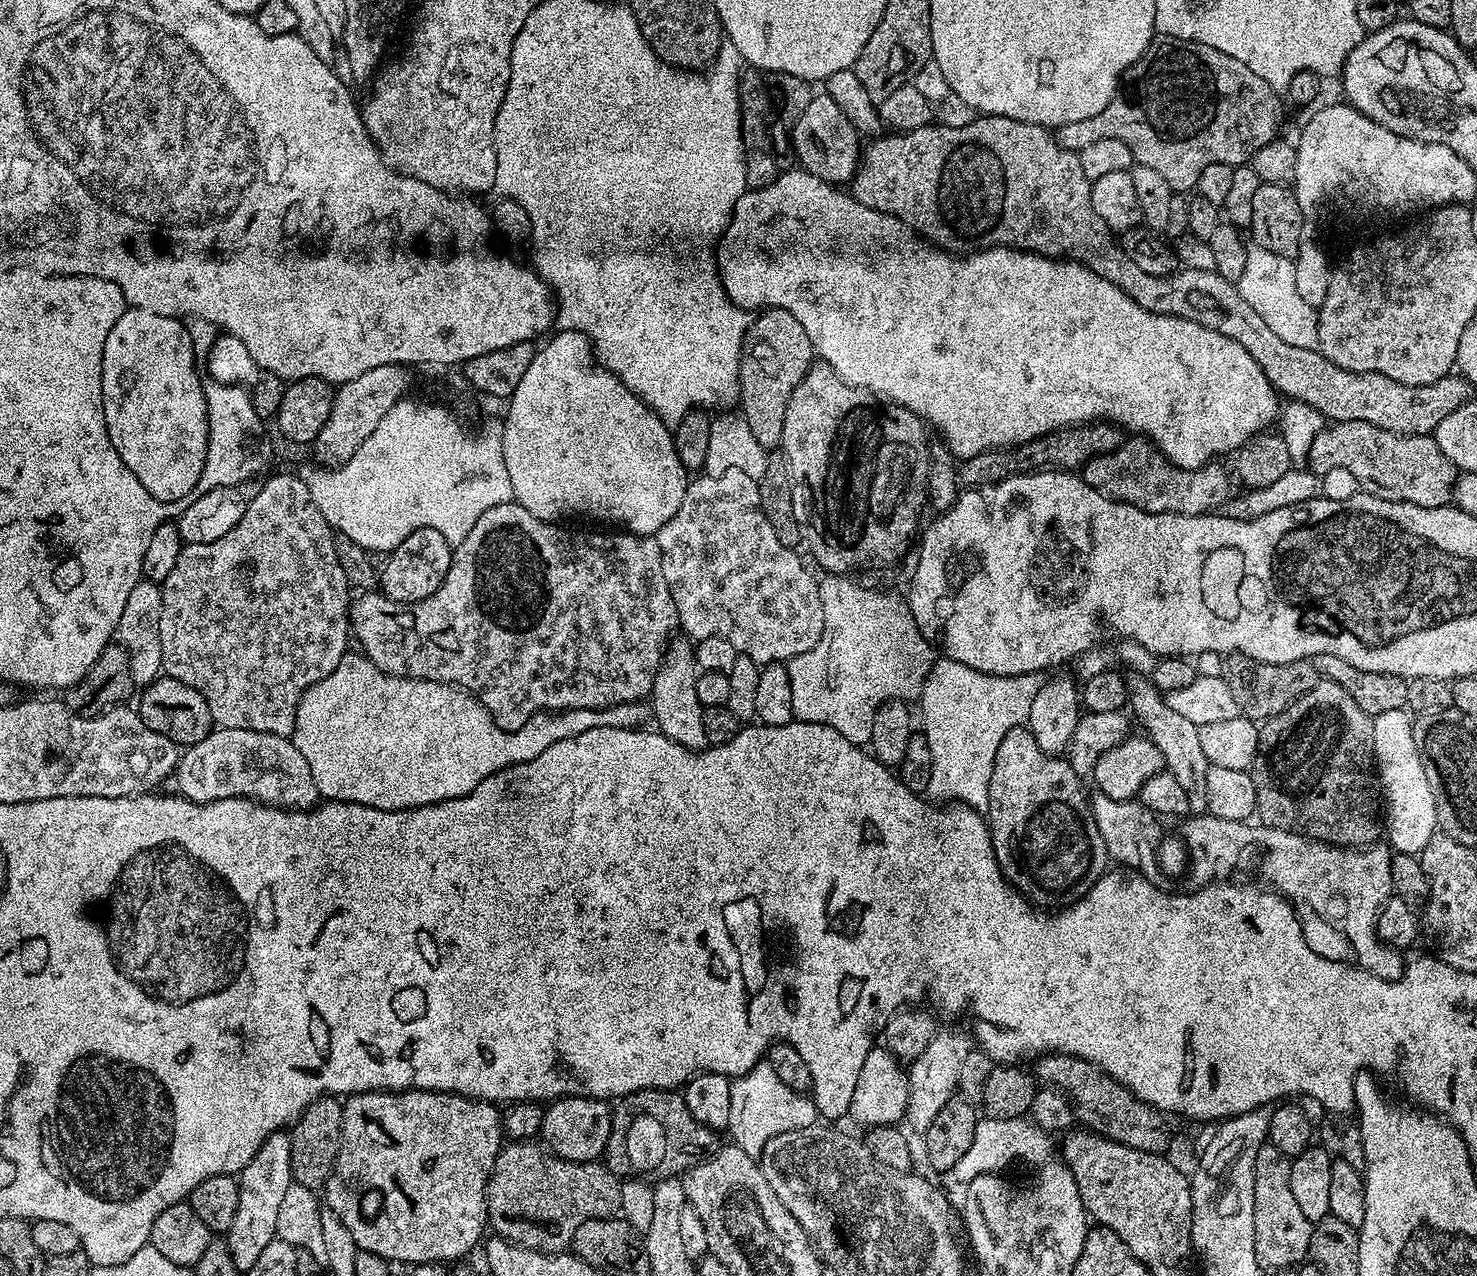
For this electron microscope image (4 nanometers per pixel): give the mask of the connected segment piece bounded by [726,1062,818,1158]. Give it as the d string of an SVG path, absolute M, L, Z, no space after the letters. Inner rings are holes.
M766 1062L755 1064L746 1075L732 1080L730 1090L730 1122L726 1129L731 1143L753 1158L759 1157L764 1147L775 1135L786 1131L804 1129L817 1121L818 1108L808 1098L803 1104L801 1095L778 1079L778 1074Z

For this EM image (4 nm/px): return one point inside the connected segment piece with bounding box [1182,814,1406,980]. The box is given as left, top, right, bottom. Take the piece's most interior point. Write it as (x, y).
(1338, 892)

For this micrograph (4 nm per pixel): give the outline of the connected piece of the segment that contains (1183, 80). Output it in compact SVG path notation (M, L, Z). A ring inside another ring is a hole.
M1160 38L1149 44L1148 49L1140 55L1139 60L1128 69L1122 87L1112 97L1112 101L1106 106L1106 110L1102 110L1102 114L1098 114L1094 118L1086 118L1082 122L1064 124L1055 129L1054 135L1063 148L1077 154L1086 146L1090 146L1090 142L1094 142L1098 138L1118 138L1118 142L1130 146L1130 154L1135 163L1150 166L1150 170L1162 174L1162 178L1166 178L1166 186L1170 186L1173 193L1188 194L1195 189L1198 174L1202 174L1202 170L1206 170L1206 166L1214 166L1215 164L1247 165L1257 148L1266 146L1271 140L1277 139L1279 132L1276 131L1280 128L1280 100L1276 96L1279 96L1277 89L1270 87L1266 78L1258 78L1258 74L1254 74L1254 70L1250 70L1250 66L1242 66L1242 62L1238 62L1238 58L1230 58L1210 46L1197 44L1191 40Z

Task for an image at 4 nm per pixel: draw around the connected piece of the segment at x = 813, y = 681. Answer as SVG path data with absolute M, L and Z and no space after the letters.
M828 574L819 581L822 610L824 611L824 629L822 638L806 654L798 654L787 661L790 678L790 694L792 695L792 715L797 720L805 720L808 724L830 726L842 734L850 742L861 746L867 745L872 738L874 718L880 705L892 702L890 688L884 688L884 676L870 676L866 670L886 670L886 660L892 660L892 672L888 674L896 680L896 672L906 674L906 690L912 688L912 702L919 701L924 680L921 676L908 676L908 672L929 672L934 663L933 645L920 632L914 622L912 610L903 599L891 596L888 592L875 592L872 588L863 588L855 584L852 578L840 574Z

